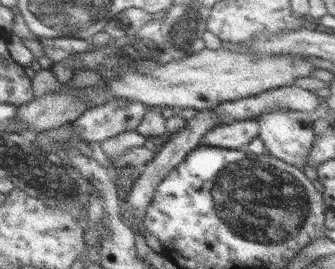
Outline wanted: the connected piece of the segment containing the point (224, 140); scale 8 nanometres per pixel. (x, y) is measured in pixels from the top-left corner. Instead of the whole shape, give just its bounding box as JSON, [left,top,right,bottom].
[200,119,257,150]

